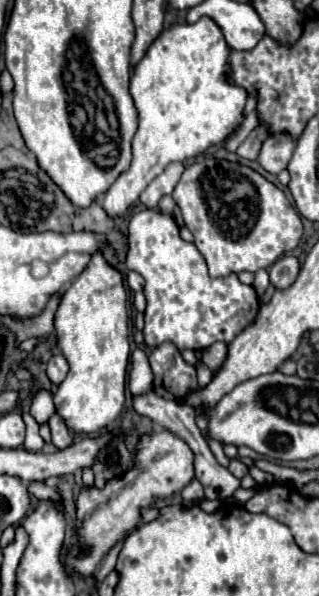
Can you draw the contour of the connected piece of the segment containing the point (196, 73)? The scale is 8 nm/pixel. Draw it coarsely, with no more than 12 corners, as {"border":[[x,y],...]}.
{"border":[[202,17],[160,33],[132,69],[132,165],[124,217],[166,165],[226,143],[248,93]]}

